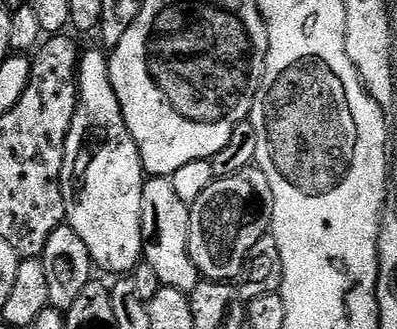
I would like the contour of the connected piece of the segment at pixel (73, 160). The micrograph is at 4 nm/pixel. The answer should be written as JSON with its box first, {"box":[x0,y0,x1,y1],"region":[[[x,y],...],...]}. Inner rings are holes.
{"box":[58,50,144,274],"region":[[[98,50],[81,51],[78,59],[78,102],[74,105],[74,115],[70,120],[70,127],[66,132],[66,142],[62,146],[62,173],[58,176],[58,183],[62,186],[62,199],[66,209],[66,222],[84,240],[84,248],[88,248],[91,263],[102,270],[111,270],[114,274],[122,274],[130,270],[134,265],[139,265],[142,258],[142,229],[140,228],[140,196],[142,195],[142,183],[144,171],[142,169],[142,157],[136,148],[136,140],[132,140],[132,132],[128,132],[128,124],[124,124],[124,116],[120,112],[120,100],[116,100],[116,92],[110,83],[110,63],[107,55]]]}

